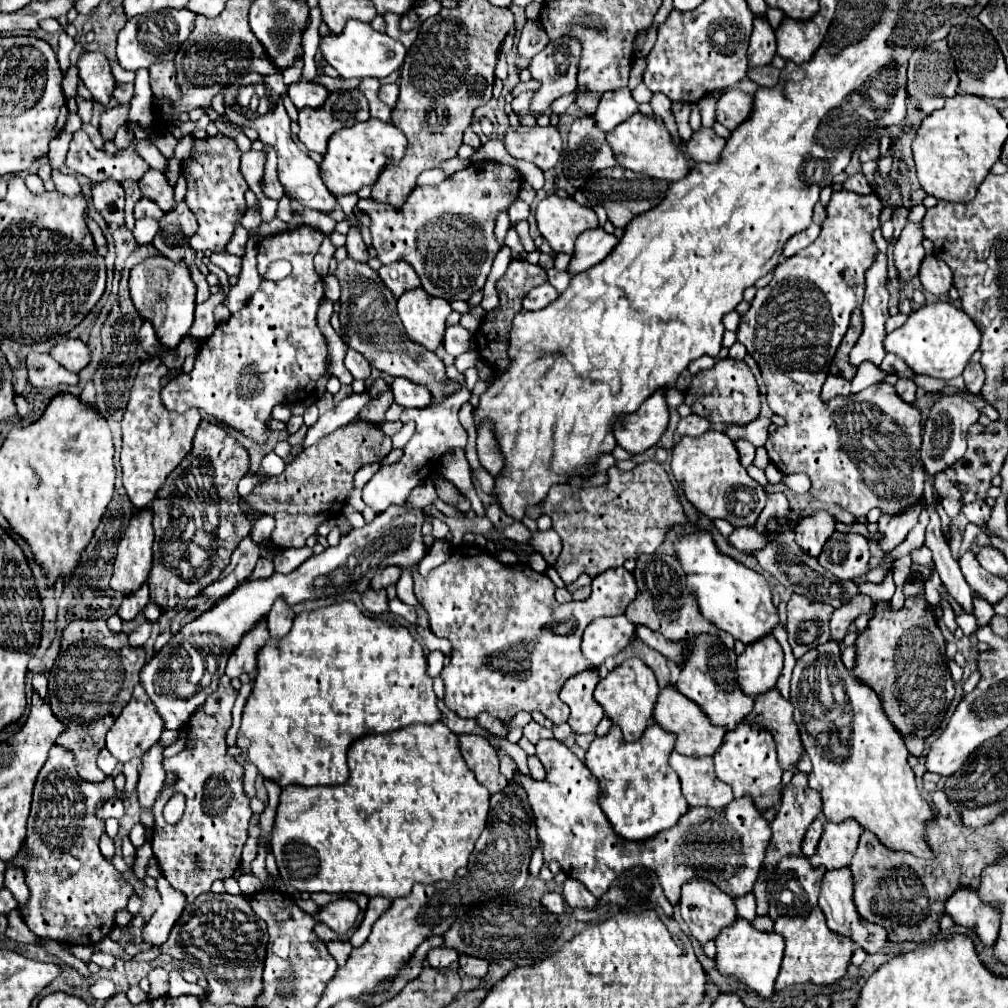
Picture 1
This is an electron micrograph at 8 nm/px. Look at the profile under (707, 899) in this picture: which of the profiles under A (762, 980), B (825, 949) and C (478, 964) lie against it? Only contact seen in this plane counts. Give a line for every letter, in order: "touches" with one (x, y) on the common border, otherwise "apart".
A: touches (725, 927)
B: apart
C: apart

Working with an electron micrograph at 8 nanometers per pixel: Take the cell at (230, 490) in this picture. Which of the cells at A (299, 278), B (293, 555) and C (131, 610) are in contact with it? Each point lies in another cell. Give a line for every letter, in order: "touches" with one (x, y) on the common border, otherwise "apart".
A: touches (217, 420)
B: apart
C: touches (148, 589)

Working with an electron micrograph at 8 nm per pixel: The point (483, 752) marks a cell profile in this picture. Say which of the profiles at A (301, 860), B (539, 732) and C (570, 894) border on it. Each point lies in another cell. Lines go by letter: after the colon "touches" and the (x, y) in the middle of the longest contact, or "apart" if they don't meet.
A: touches (470, 768)
B: apart
C: apart

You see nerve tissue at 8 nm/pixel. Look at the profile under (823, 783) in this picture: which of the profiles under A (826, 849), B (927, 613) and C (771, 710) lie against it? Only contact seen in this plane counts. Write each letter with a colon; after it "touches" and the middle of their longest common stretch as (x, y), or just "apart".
A: touches (843, 819)
B: touches (880, 701)
C: touches (796, 724)

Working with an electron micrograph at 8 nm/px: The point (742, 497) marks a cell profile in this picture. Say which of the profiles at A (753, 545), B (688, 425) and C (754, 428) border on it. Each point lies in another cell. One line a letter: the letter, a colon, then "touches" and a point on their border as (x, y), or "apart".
A: touches (744, 526)
B: touches (693, 436)
C: touches (728, 436)

